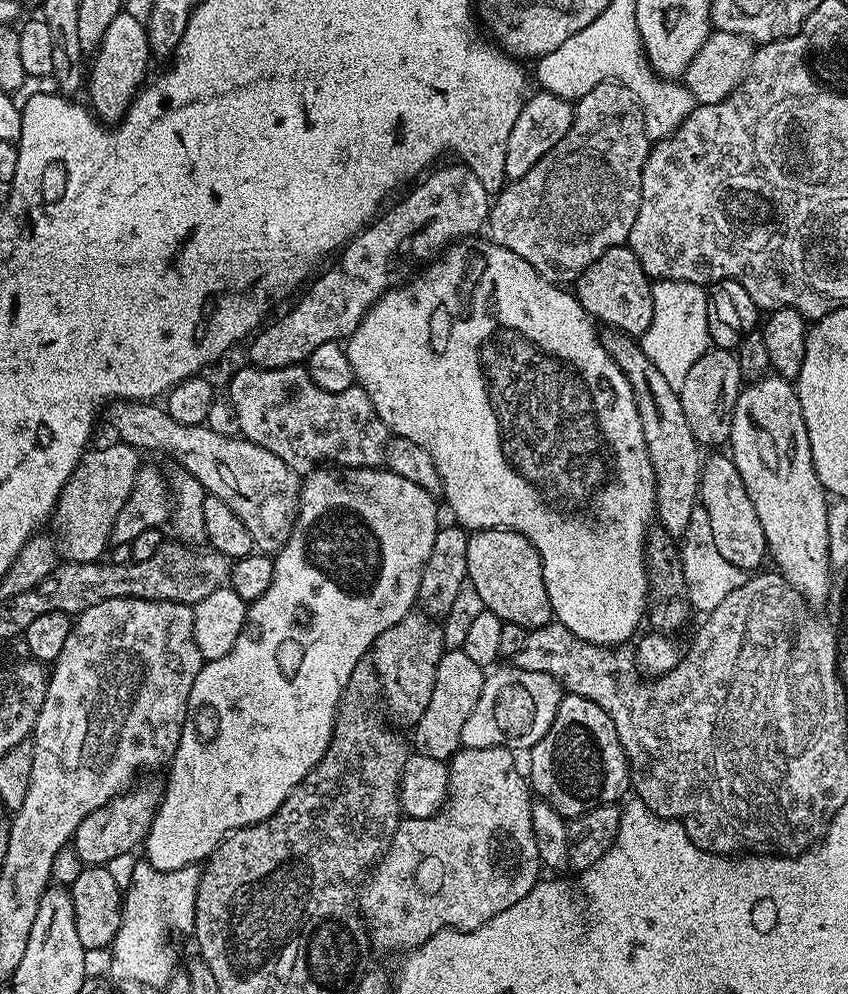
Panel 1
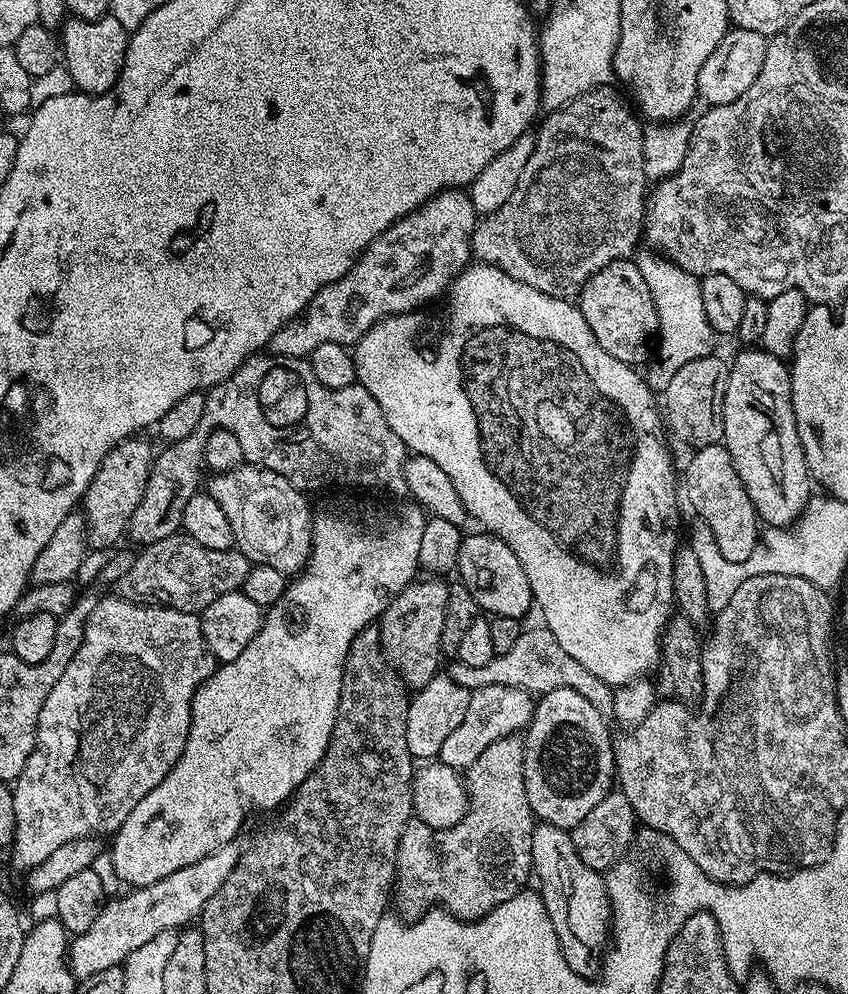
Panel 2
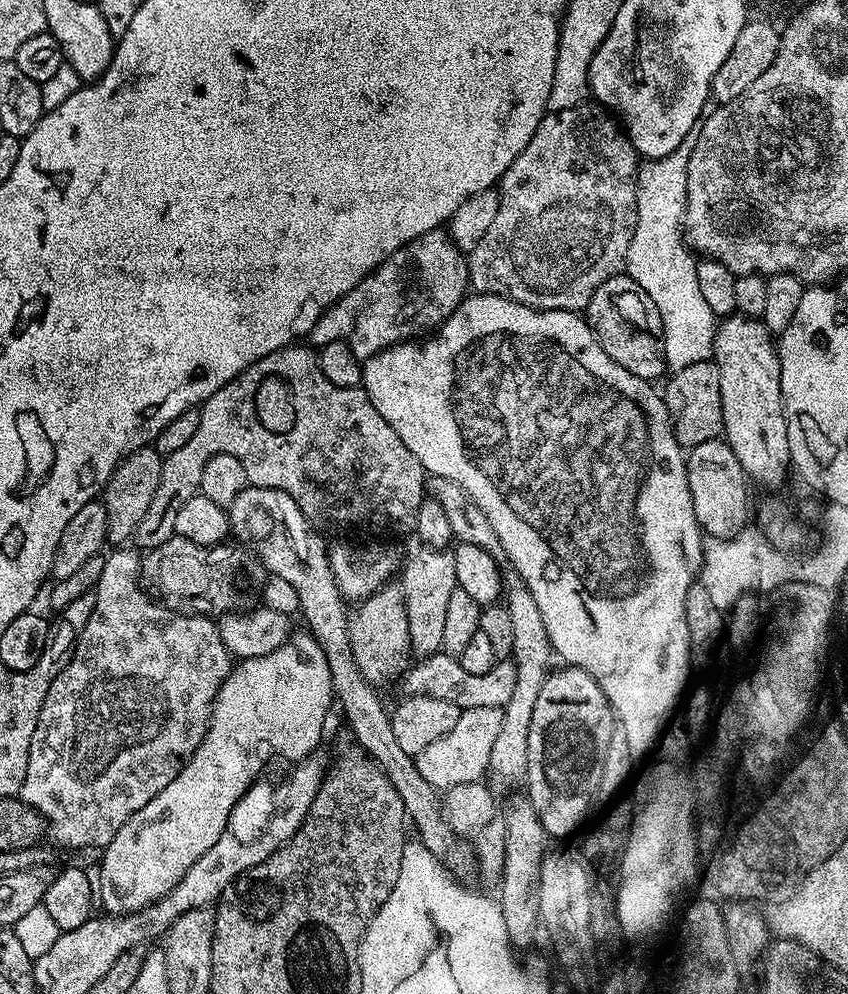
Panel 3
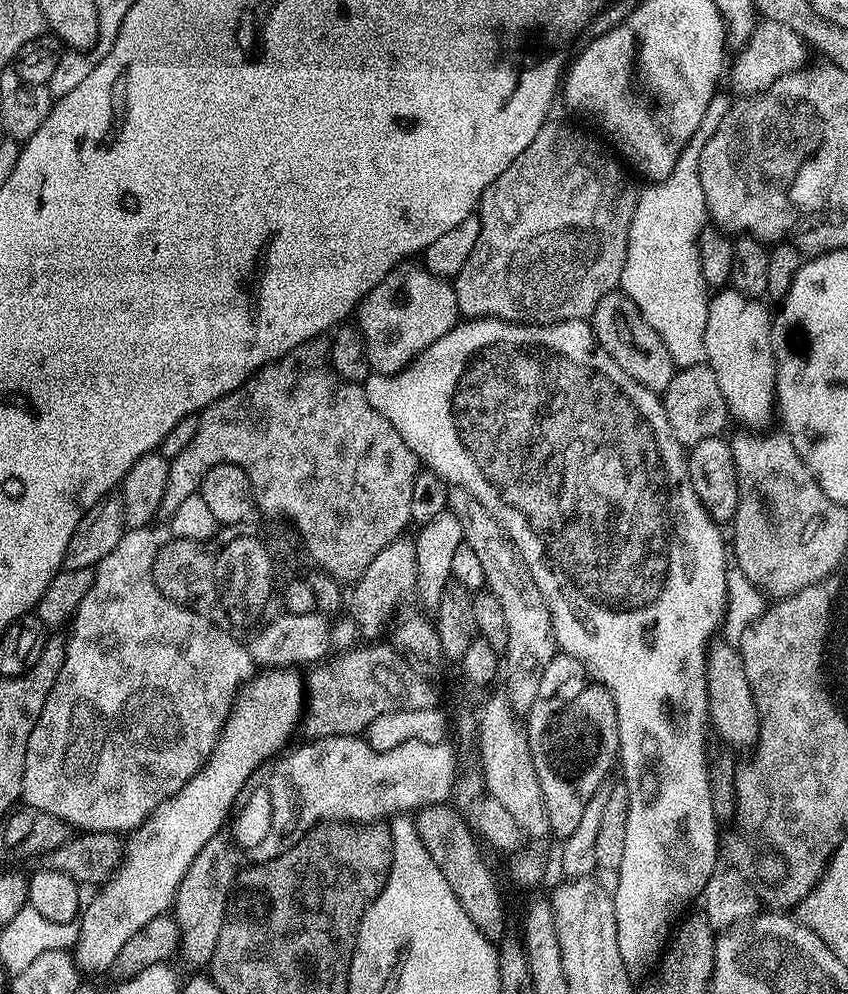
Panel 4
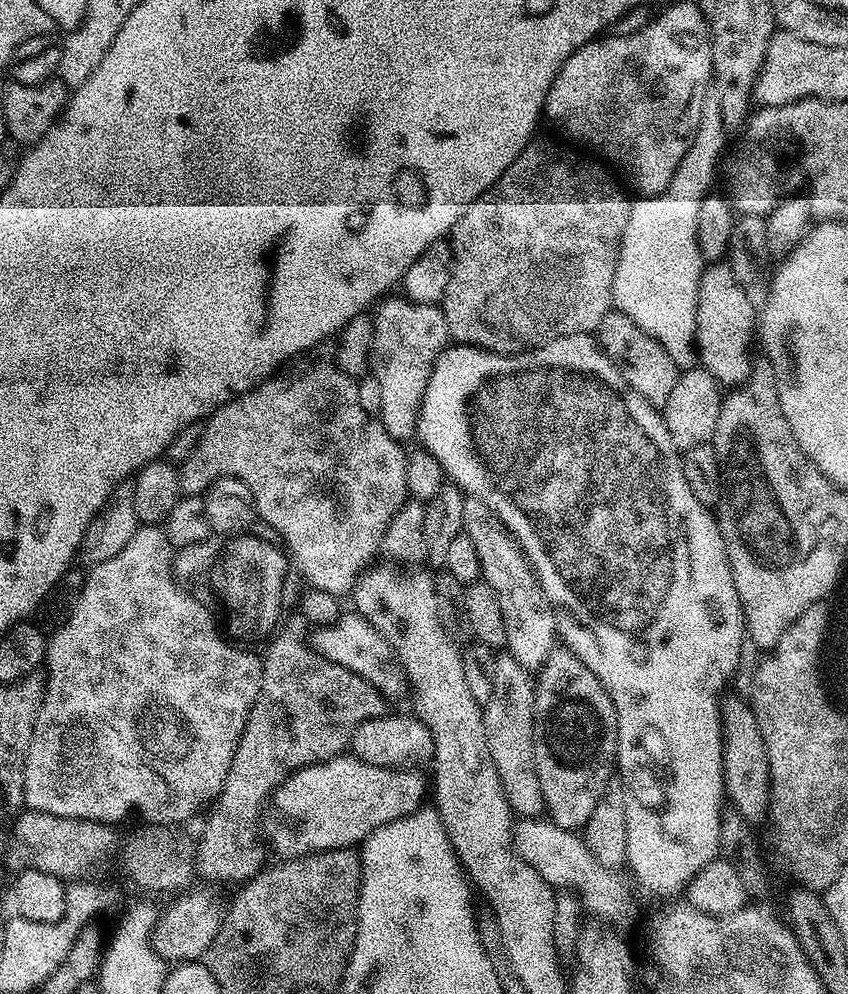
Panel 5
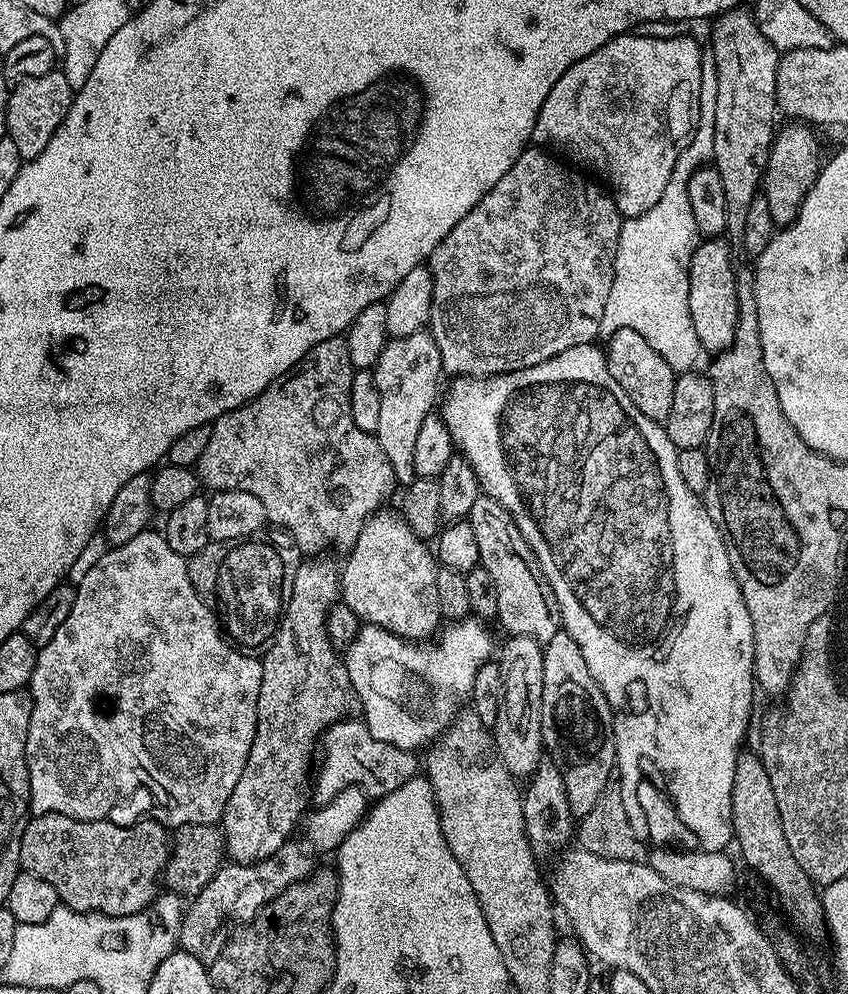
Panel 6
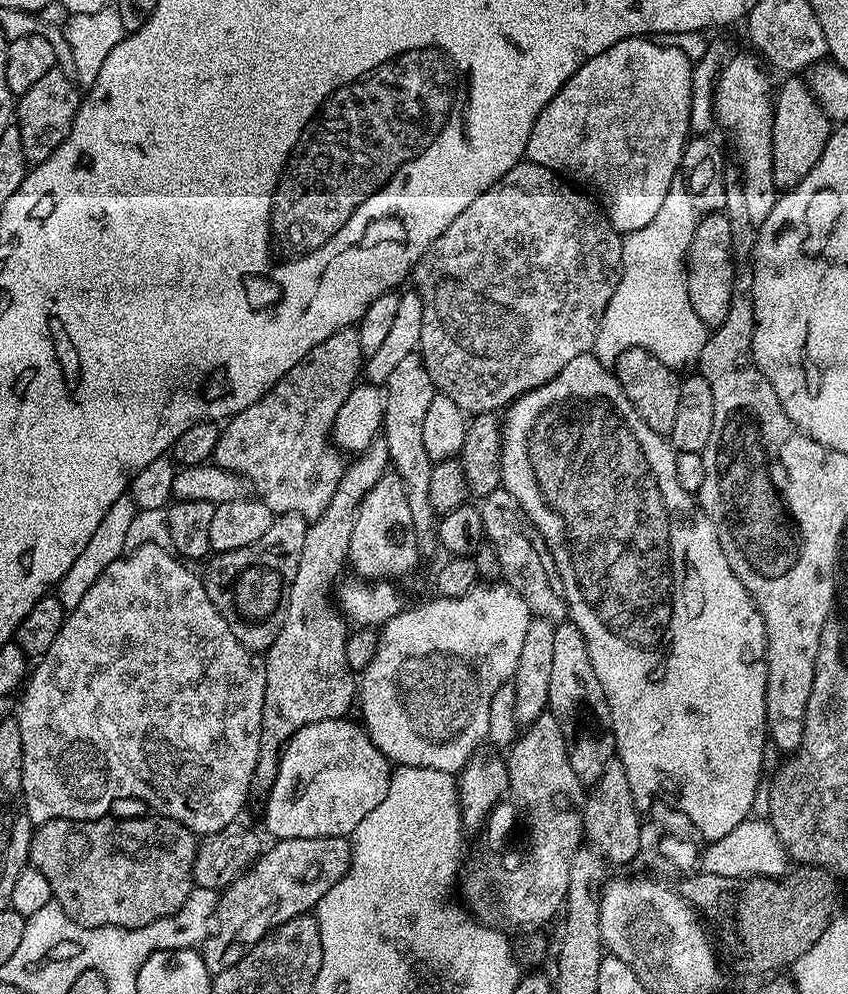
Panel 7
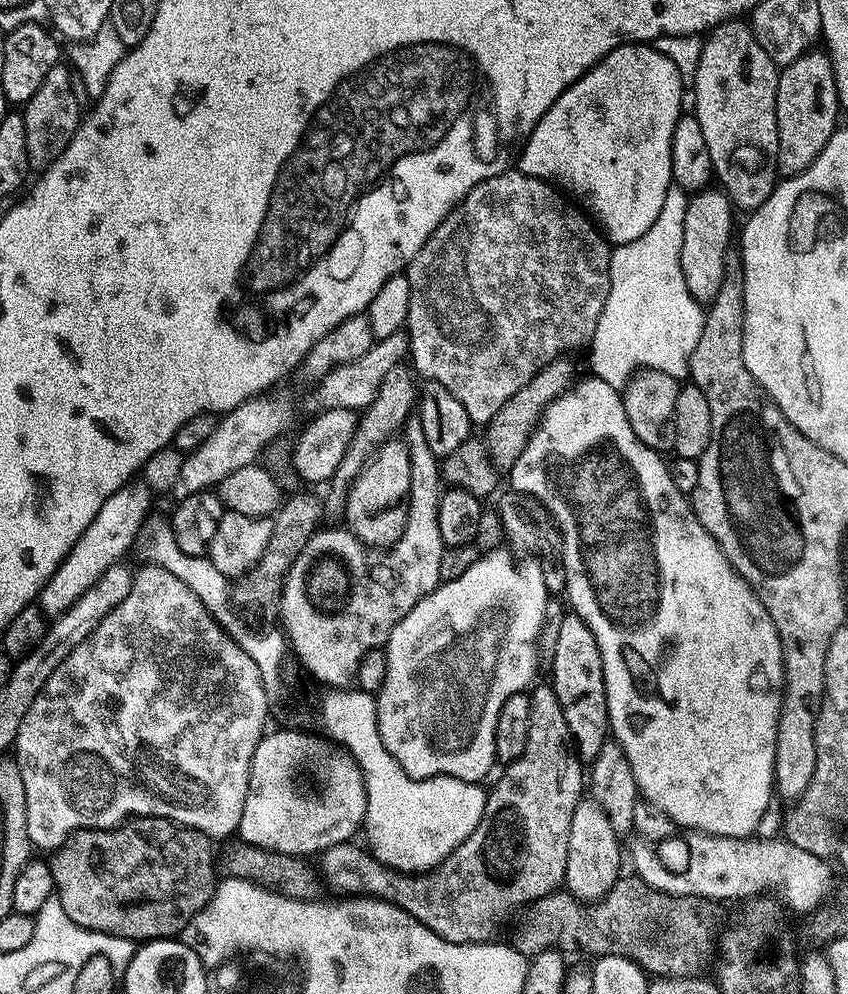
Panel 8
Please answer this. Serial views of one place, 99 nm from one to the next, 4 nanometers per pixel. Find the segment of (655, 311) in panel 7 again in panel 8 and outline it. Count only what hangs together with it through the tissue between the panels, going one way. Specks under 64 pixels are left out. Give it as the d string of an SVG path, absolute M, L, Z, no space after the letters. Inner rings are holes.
M675 186L668 188L662 210L658 218L654 218L650 230L646 230L642 238L634 238L634 242L617 244L612 248L610 294L587 352L591 375L617 390L623 390L633 372L642 368L662 370L662 374L670 374L670 378L681 382L689 379L690 354L694 354L694 346L698 346L705 314L705 309L692 297L690 290L686 290L686 278L682 278L682 230L686 226L689 199L689 193L684 189Z

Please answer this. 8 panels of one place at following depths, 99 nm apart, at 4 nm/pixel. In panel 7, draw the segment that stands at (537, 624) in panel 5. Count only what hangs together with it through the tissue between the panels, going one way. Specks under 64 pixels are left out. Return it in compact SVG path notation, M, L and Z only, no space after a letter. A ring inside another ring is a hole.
M501 486L482 497L478 507L482 514L482 526L487 543L491 544L492 549L498 554L503 583L524 599L533 617L553 622L567 621L568 604L564 601L563 591L554 579L552 555L548 553L538 530L521 512L516 500Z

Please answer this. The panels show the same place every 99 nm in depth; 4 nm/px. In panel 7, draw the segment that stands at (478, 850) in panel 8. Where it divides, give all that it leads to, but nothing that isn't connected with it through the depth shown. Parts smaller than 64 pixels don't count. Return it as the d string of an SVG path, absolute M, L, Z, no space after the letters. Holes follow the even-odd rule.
M545 710L540 717L527 725L519 735L516 743L512 745L506 756L508 762L508 791L503 800L492 809L487 821L482 829L484 835L484 849L480 852L477 860L467 861L462 872L462 888L464 884L464 900L467 911L481 924L489 926L495 925L496 919L504 915L506 919L513 920L516 924L525 924L525 929L532 930L535 924L544 924L556 911L559 913L565 907L568 898L568 887L570 886L570 866L574 862L574 854L582 847L584 840L584 801L586 799L585 785L580 783L580 779L574 774L574 766L570 766L570 754L566 750L566 738L562 738L562 730L558 727L558 722L551 712ZM347 836L290 838L276 840L273 845L269 852L268 849L261 851L259 858L231 886L219 893L214 913L214 931L205 936L202 945L204 965L208 972L215 974L226 970L240 960L245 945L257 944L290 918L311 913L322 894L326 894L326 890L330 890L334 882L341 880L348 872L348 867L352 865L352 846Z

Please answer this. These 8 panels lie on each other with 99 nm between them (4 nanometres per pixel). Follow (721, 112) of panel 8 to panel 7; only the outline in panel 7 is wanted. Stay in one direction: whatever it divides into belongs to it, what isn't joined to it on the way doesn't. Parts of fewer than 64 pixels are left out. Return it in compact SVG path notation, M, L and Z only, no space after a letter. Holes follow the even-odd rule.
M755 55L736 56L725 63L716 81L716 119L715 123L728 128L728 136L736 140L740 151L738 176L750 222L759 226L770 218L778 189L774 182L772 165L772 109L773 99L768 96L768 76L764 73L765 65Z

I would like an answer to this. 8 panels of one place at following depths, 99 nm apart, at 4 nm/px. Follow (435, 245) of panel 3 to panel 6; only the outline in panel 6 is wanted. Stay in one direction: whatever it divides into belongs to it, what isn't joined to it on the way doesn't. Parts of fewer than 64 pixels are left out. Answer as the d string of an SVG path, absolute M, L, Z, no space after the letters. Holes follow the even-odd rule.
M421 330L414 334L406 334L405 336L397 336L389 339L388 345L382 350L382 354L378 358L376 367L374 369L374 375L376 377L376 385L378 386L378 418L376 419L376 430L375 438L378 442L378 446L382 446L383 452L386 454L386 458L390 458L390 466L394 466L394 474L396 475L397 485L407 486L412 483L413 480L417 479L416 471L414 470L414 445L416 445L418 439L418 429L422 427L422 422L426 422L428 416L433 415L435 406L438 404L438 396L436 400L436 391L440 388L440 376L442 377L442 369L440 367L440 355L438 354L438 346L434 342L431 331Z

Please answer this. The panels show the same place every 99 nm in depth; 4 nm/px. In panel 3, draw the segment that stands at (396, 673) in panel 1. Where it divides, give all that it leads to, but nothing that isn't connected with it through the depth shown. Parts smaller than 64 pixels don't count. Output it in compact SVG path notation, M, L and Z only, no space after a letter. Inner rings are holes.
M420 546L405 564L403 561L402 572L403 568L404 577L399 577L398 583L404 590L406 602L408 643L417 657L431 656L442 649L442 638L446 634L446 614L450 610L450 594L454 594L458 586L454 574L454 551Z

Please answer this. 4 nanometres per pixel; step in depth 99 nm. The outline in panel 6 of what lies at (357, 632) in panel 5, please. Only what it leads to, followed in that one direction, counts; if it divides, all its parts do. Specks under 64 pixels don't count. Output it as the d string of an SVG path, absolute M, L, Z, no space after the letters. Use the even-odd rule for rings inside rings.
M475 618L458 620L449 623L447 627L431 642L419 644L403 640L385 628L364 624L354 642L350 642L342 659L360 699L362 719L374 738L407 752L427 749L448 731L452 721L461 715L462 709L471 701L478 670L494 656L492 636L484 629L487 627Z

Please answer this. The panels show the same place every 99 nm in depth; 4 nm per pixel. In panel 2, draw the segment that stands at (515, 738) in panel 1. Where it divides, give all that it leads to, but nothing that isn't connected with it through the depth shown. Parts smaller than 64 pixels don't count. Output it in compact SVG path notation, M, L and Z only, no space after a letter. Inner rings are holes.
M482 686L475 689L466 710L466 718L462 718L462 723L446 737L446 742L442 742L439 763L457 770L467 770L476 761L478 754L490 746L490 742L498 742L498 738L503 736L523 733L532 720L533 709L533 693L527 692L525 688Z

